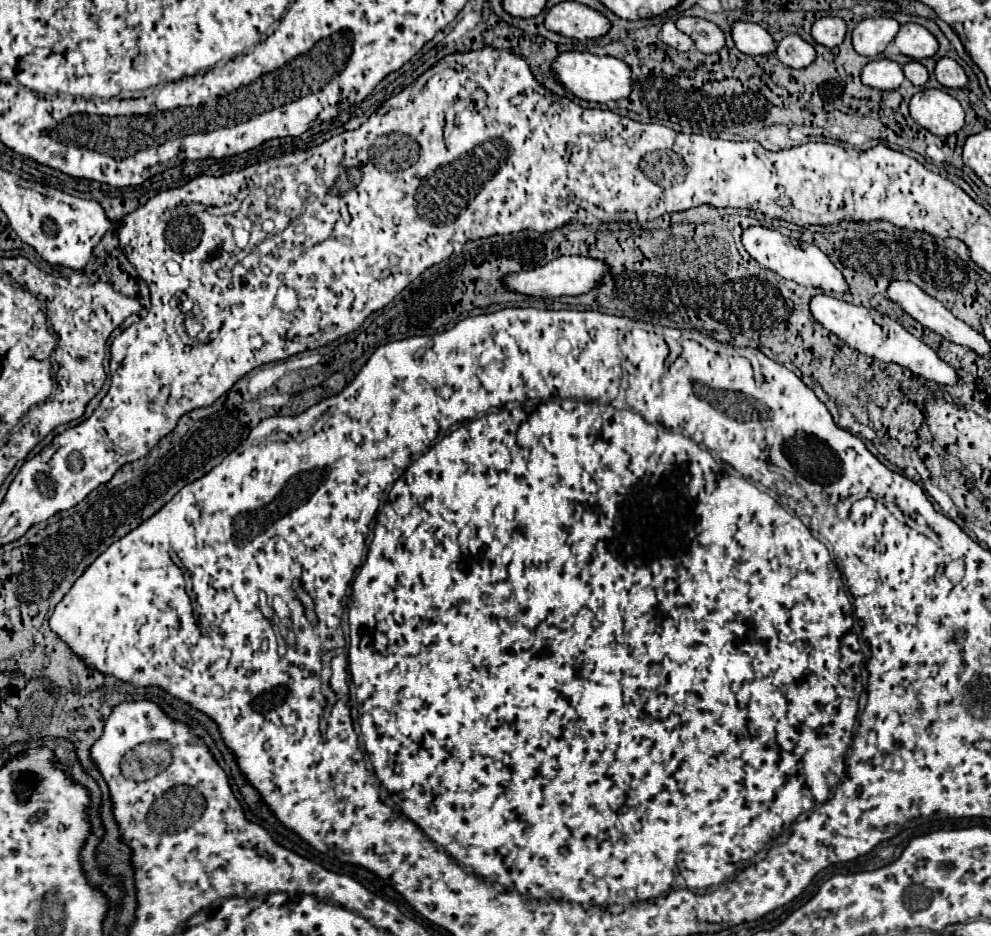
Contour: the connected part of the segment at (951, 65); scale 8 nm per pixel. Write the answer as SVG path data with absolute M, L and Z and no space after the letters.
M940 58L936 62L934 74L936 74L936 80L946 88L964 88L964 84L968 82L966 72L952 58Z

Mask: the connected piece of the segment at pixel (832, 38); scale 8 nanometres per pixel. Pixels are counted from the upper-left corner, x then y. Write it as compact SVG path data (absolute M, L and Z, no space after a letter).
M826 16L826 18L820 18L812 24L810 34L818 44L822 44L826 48L834 48L834 46L842 44L842 40L846 36L846 24L842 18Z

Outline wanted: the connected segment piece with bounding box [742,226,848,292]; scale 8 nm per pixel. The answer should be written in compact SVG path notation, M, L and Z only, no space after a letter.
M748 226L742 230L742 244L746 252L764 268L778 272L780 276L794 280L802 286L816 286L826 292L844 292L848 286L838 272L838 268L828 260L828 256L814 244L802 242L798 238L788 238L778 230L770 230L766 226Z

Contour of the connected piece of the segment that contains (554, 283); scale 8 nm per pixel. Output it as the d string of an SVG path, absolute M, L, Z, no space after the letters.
M560 256L560 258L548 262L546 266L540 266L540 268L506 274L506 276L502 276L500 282L510 292L524 294L524 296L534 296L534 298L550 298L550 296L562 296L562 294L578 296L578 294L584 294L590 288L594 288L606 270L608 270L608 266L600 260L594 260L594 258Z

